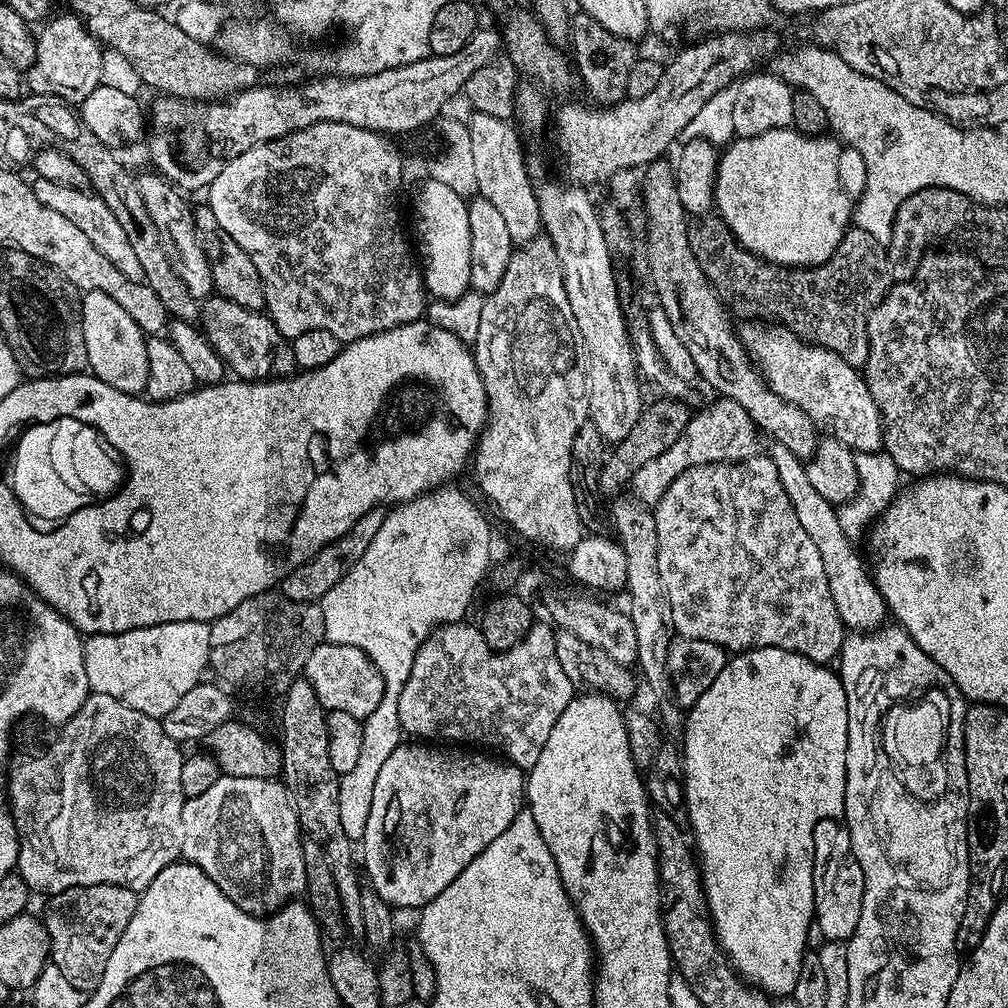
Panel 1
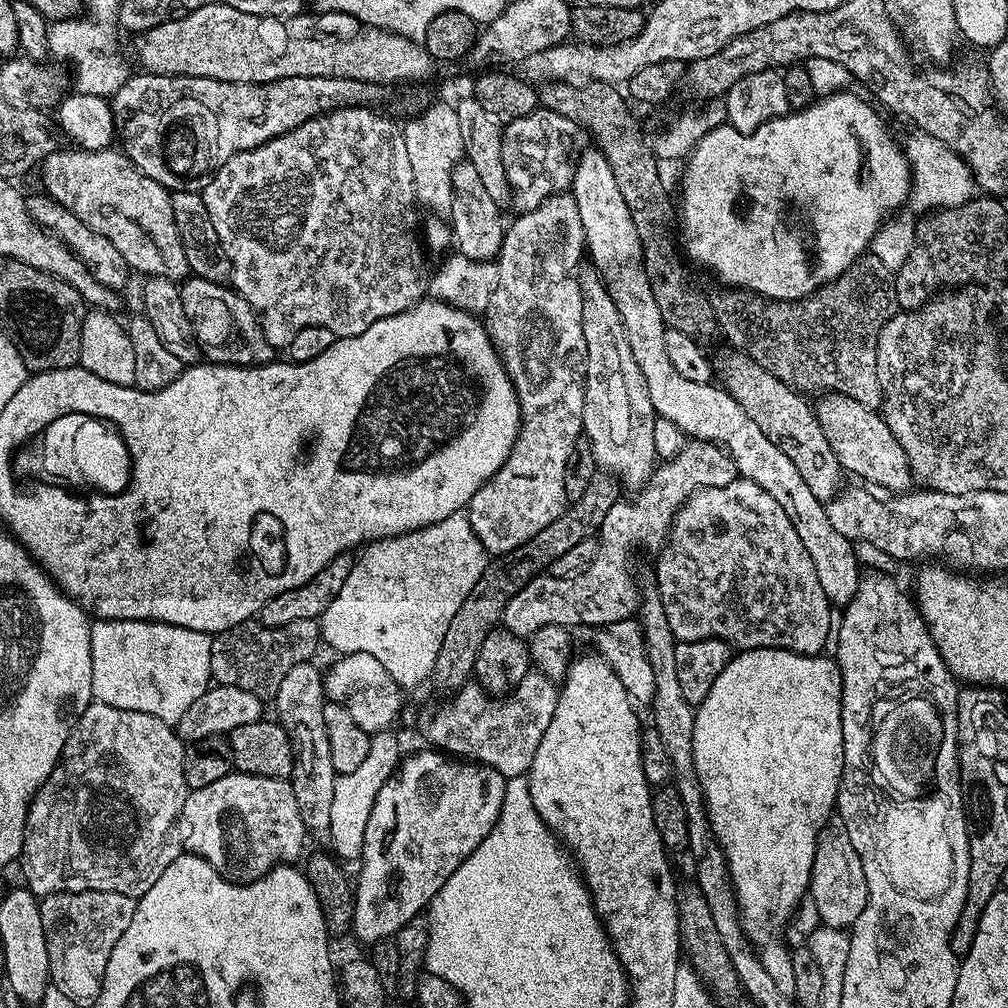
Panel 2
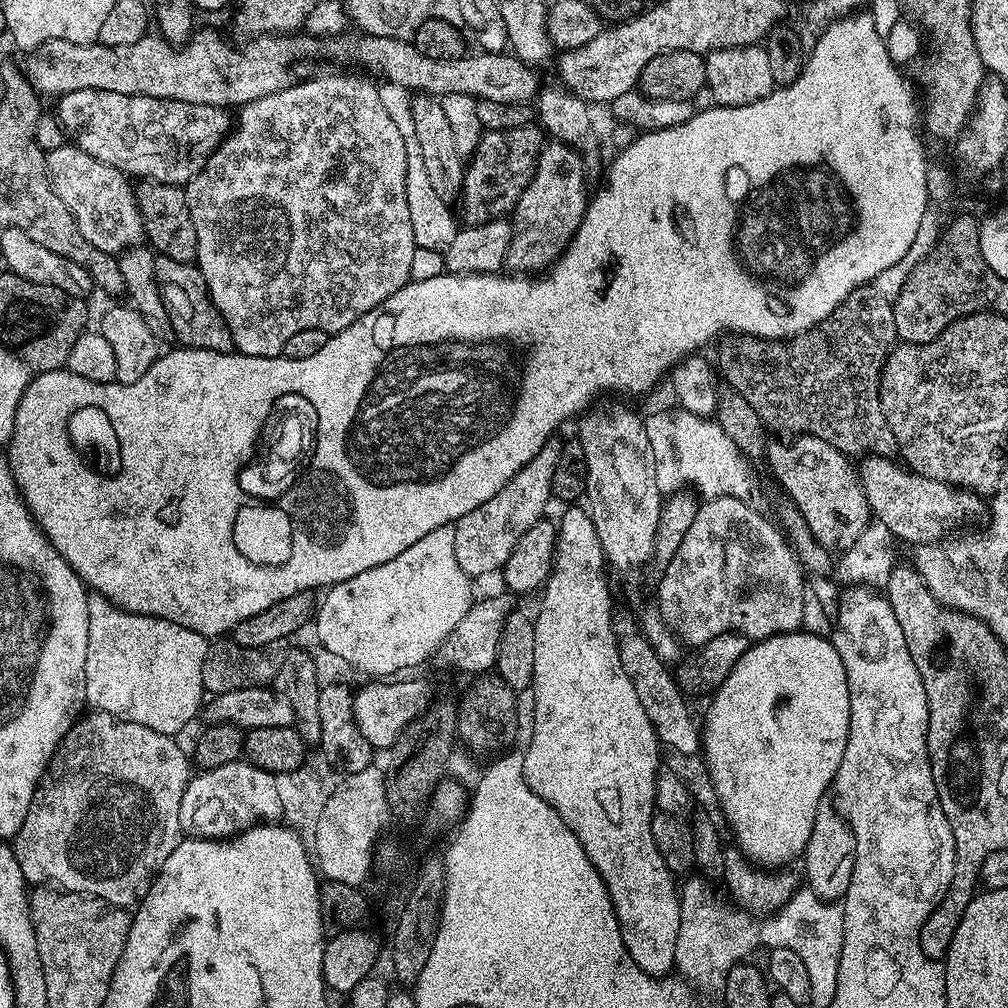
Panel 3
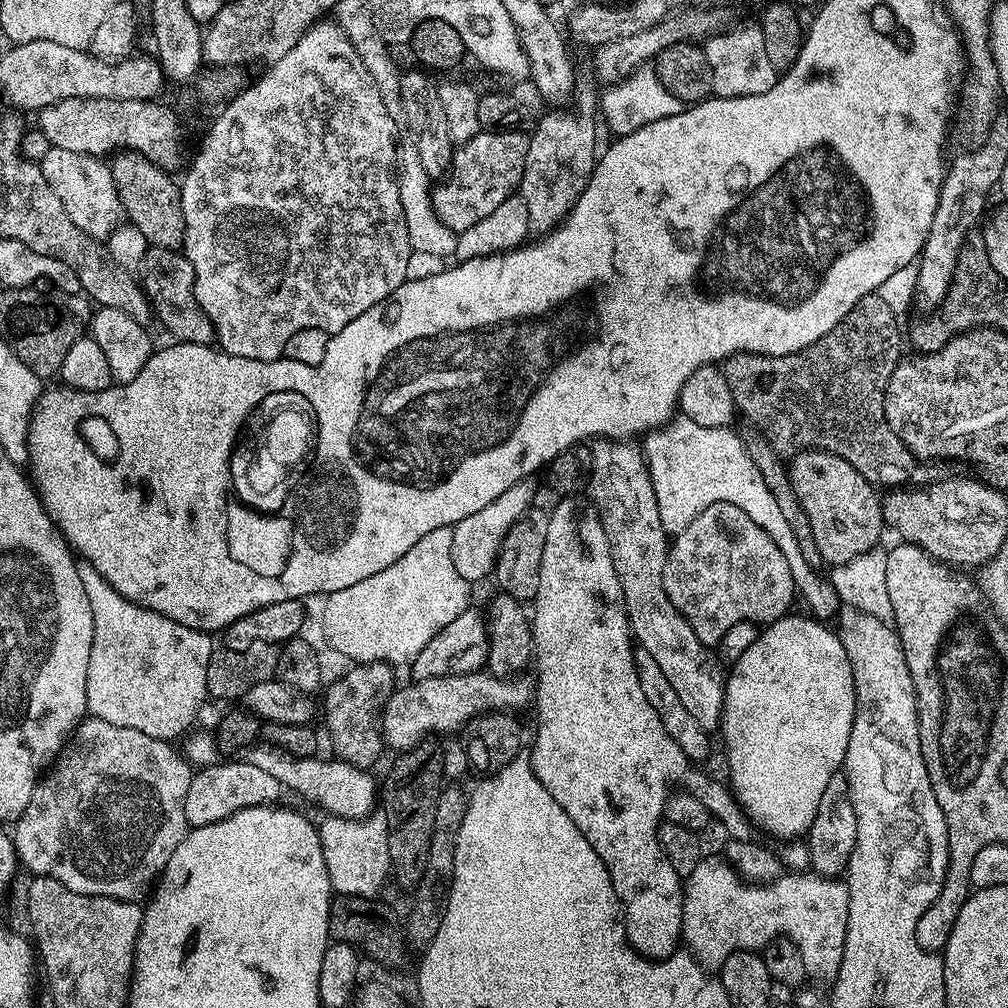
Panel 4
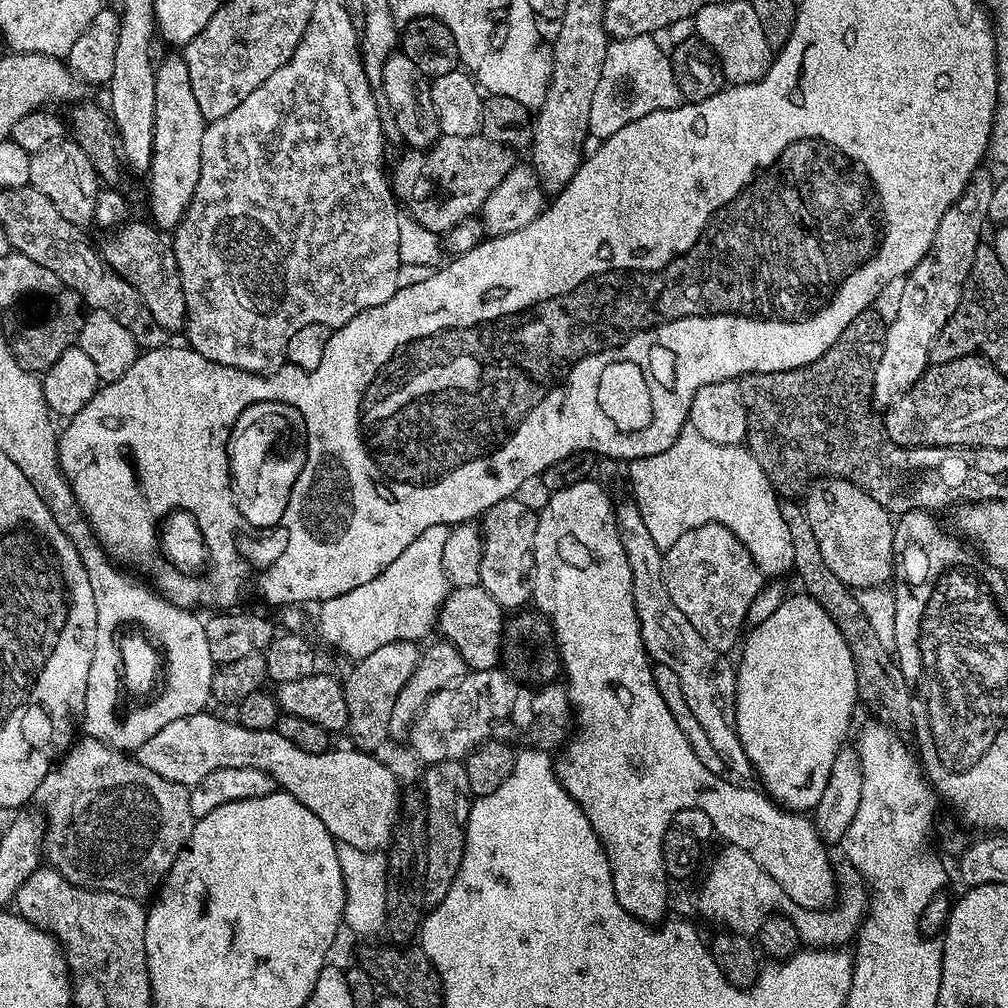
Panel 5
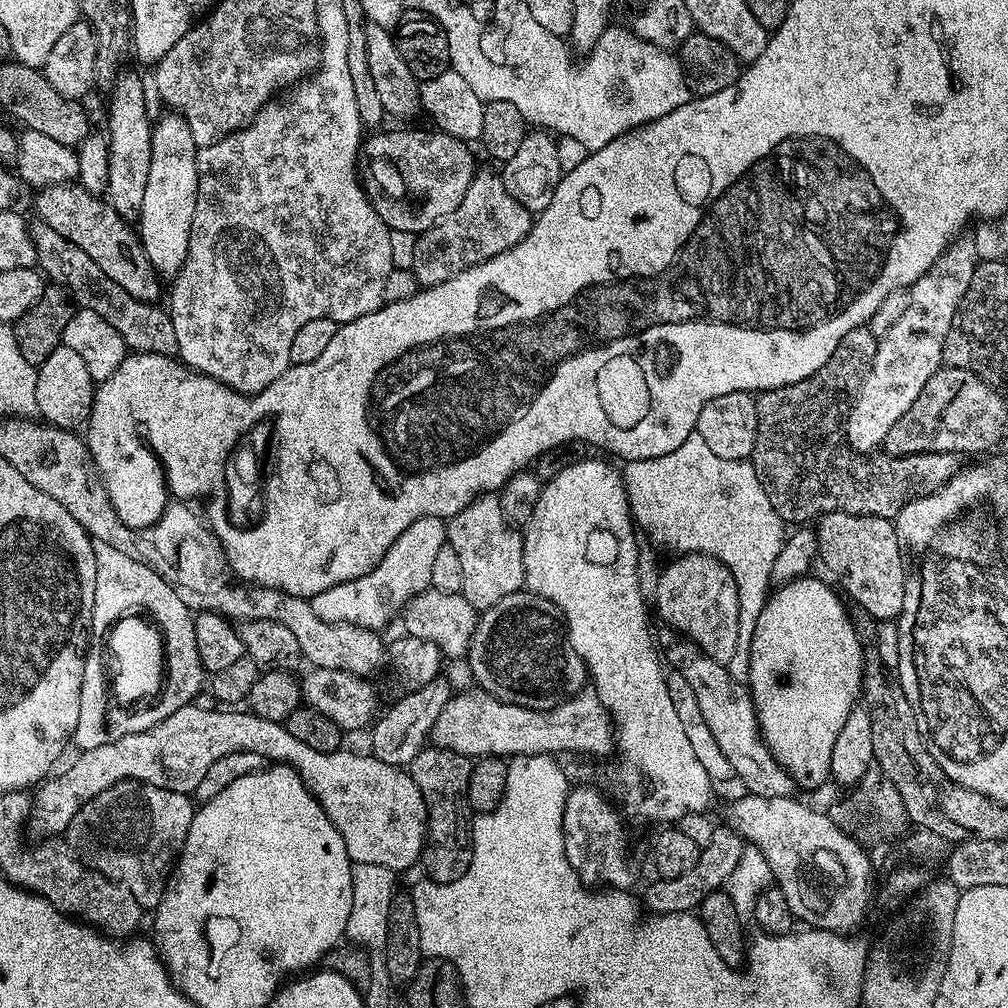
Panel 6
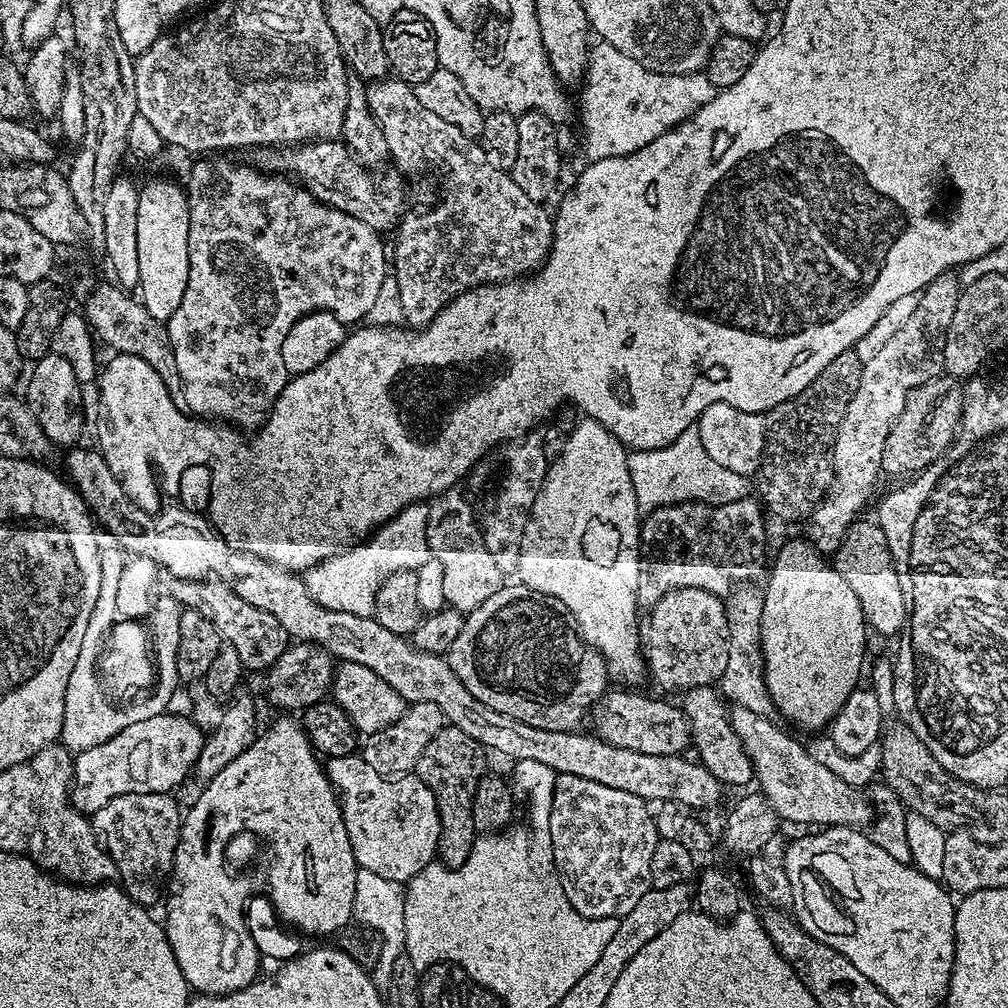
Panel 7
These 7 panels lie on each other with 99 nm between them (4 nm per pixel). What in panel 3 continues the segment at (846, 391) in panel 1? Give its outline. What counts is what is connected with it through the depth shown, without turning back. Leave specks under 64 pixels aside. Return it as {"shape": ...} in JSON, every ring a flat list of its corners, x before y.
{"shape":[[868,455,872,456,858,464,862,490,868,499,871,515,875,519,877,516,892,531,905,534,912,542,928,540,939,534,940,527,947,520,954,519,963,510,965,497,952,485,913,472,899,459,891,460,891,455]]}

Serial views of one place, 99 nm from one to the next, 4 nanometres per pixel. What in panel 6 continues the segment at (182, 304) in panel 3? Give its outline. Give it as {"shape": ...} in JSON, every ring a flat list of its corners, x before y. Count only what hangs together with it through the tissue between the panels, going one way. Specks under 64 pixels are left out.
{"shape":[[76,182,39,189,35,196,39,223,58,230,62,238,70,238,74,246,90,254,94,266,98,266,98,270,102,270,106,278,114,278,114,282,118,282,118,286,122,286,122,290,126,290,126,294,130,294,135,300,159,301,156,299,160,296,161,277,150,266,137,229,129,221,122,219,111,204,99,196,91,196]]}

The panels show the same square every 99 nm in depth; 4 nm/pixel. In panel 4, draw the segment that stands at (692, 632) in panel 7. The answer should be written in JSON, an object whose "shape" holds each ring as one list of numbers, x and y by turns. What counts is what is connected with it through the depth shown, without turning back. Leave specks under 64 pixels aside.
{"shape":[[726,502,706,506,686,530,675,533,666,558,664,585,670,602,690,622,700,641,709,646,719,645,722,634,734,622,752,620,767,626,781,620,793,611,792,603,798,600,782,550,746,510]]}

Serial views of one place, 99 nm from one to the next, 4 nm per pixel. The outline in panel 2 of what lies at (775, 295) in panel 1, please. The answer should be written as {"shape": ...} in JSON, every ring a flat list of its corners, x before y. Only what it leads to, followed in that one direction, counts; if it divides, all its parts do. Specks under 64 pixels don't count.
{"shape":[[871,254,860,256,838,278,834,278,828,284,823,284,816,292,812,292,809,296,803,296,801,300,769,300,766,296,761,296,735,286,724,286,721,289,721,292,711,293,711,302,719,324,719,331,722,333,722,336,725,336,732,343,731,347,735,351,749,356,754,362,758,362,758,366,762,366,762,370,766,370,774,378,786,382,791,388,796,389,801,394,809,394,808,392,816,392,815,394,839,392,842,396,854,398,854,402,862,402,862,406,866,406,867,408,879,409,881,407,880,383,878,382,878,374,876,373,878,334,882,330,882,326,886,326,888,319,896,315,898,305,896,303,896,290,893,281,890,279,890,269,882,266,882,262,878,257]]}

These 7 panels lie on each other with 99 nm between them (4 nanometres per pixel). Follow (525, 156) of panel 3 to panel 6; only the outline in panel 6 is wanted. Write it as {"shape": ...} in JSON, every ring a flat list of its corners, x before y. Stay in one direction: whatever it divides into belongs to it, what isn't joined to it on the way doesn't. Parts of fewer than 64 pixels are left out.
{"shape":[[431,130,428,134,384,131,369,135,362,144,358,175,364,185,364,193,370,197,378,218,382,218,389,230,415,234,425,232,427,228,433,228,438,222,442,222,442,218,454,214,454,210,462,206,466,190,470,190,472,179,478,171,476,160,468,149,471,147,465,141,456,140,439,130]]}

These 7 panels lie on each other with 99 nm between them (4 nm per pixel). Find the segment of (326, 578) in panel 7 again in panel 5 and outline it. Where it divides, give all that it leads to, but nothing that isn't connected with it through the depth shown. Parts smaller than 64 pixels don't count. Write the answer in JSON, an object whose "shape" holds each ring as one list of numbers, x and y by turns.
{"shape":[[447,524,430,526,430,530,422,530,422,534,418,534,418,538,414,538,414,542,410,542,410,546,406,546,406,550,402,550,402,554,398,554,398,558,394,558,394,562,390,562,390,566,386,566,386,570,382,570,378,578,370,578,370,582,363,586,358,586,347,594,338,594,338,598,319,601,321,638,346,655,352,656,353,661,366,658,366,654,374,654,378,646,386,646,390,642,420,642,431,628,433,631,440,608,450,591,448,575,444,573,442,566,442,550,446,546,449,531]]}

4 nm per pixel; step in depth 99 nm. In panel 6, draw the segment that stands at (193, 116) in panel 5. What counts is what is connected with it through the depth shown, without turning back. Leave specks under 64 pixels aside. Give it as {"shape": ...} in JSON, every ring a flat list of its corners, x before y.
{"shape":[[167,115,160,121,157,119,152,126,150,174,146,177,146,194,142,197,142,210,138,221,140,244,146,250,150,266,161,278,175,277,186,262,186,250,190,246,190,230,194,226,194,210,198,202,198,162,194,134,190,134,190,126,186,126,183,116]]}

